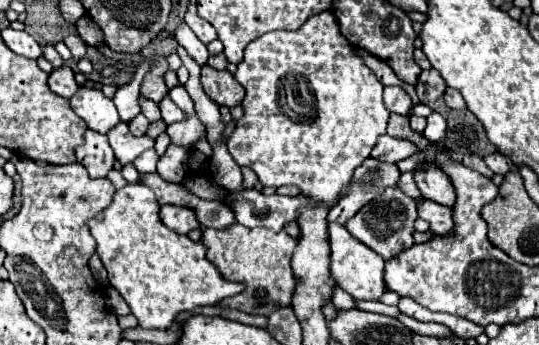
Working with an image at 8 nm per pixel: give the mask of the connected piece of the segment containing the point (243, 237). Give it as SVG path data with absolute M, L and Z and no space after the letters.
M232 224L220 230L204 228L202 244L208 248L208 260L218 268L224 280L242 282L246 286L242 294L218 302L218 308L234 308L248 314L270 316L274 310L292 304L296 278L290 266L290 256L294 254L298 242L284 230L270 232L266 228L244 228L242 224Z

